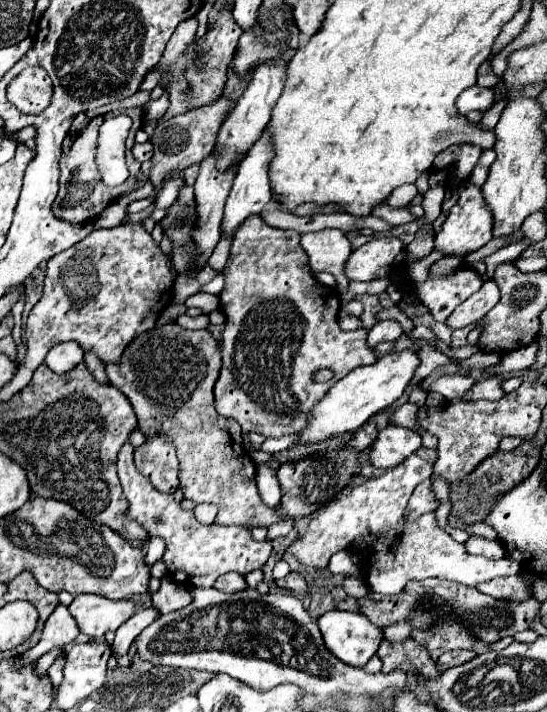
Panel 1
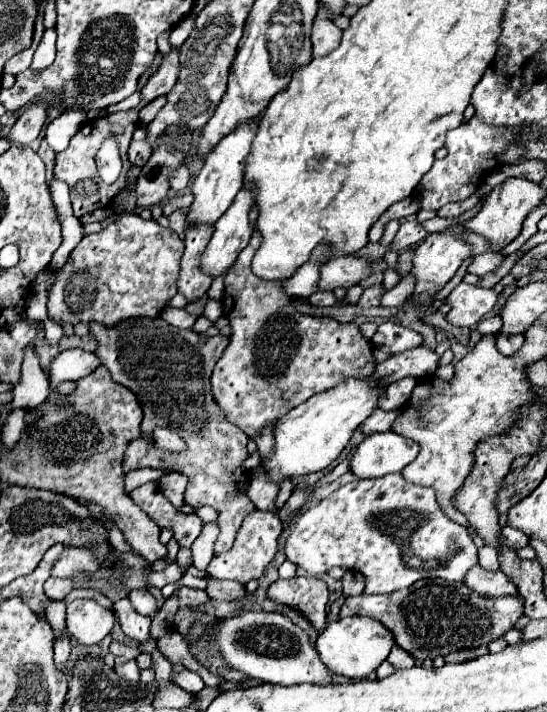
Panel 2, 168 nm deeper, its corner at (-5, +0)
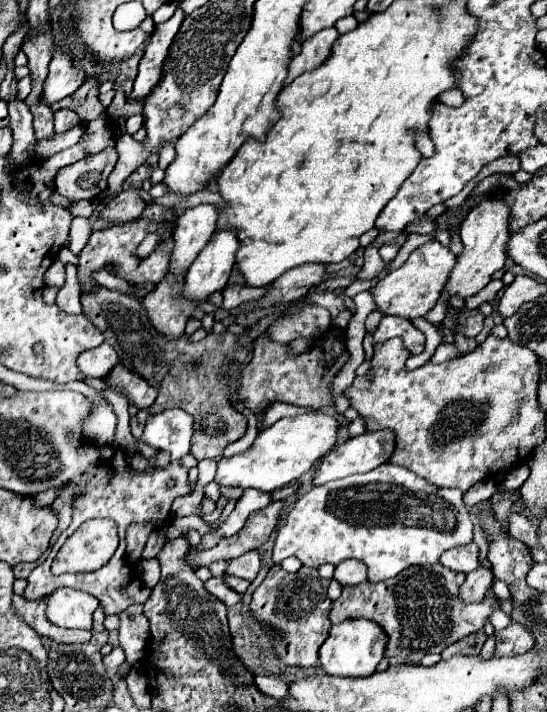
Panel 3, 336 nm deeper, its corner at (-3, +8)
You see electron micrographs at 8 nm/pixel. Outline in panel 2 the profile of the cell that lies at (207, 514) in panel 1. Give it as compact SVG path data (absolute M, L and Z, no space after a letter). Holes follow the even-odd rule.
M209 522L203 526L203 532L199 534L199 538L193 542L191 550L193 550L193 566L197 570L205 570L207 564L211 562L215 550L213 550L213 544L217 540L217 524L215 522Z

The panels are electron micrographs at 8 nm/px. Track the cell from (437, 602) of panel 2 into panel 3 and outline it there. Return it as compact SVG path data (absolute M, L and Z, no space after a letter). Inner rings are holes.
M441 564L435 566L411 566L385 582L361 582L357 586L345 586L339 600L333 602L329 614L331 622L343 622L349 618L367 618L377 622L389 636L385 656L399 656L403 660L419 662L425 654L439 654L449 644L479 632L489 616L499 610L501 600L497 596L483 598L481 602L467 604L459 596L459 588L465 582L461 572L447 570Z

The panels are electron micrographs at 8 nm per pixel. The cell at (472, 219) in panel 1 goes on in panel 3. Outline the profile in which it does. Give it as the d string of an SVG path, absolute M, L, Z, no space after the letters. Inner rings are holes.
M431 238L427 244L413 250L401 268L393 270L391 274L387 274L383 280L379 280L375 284L373 294L375 294L377 310L381 310L383 314L395 314L395 316L401 316L407 320L425 316L435 306L453 268L455 268L453 252L445 246L441 246L437 242L437 238Z

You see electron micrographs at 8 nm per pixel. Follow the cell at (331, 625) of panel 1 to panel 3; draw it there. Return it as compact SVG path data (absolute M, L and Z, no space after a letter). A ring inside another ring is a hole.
M353 618L347 622L339 622L339 626L331 626L327 640L319 648L319 662L325 674L331 676L371 676L377 664L383 660L383 650L387 646L387 636L375 622L367 622L365 618Z

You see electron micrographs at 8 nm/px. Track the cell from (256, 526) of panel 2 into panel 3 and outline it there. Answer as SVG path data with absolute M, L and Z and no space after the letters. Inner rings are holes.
M251 550L251 552L227 562L227 574L245 578L249 582L255 580L255 576L259 574L259 568L261 568L261 556L257 550Z

